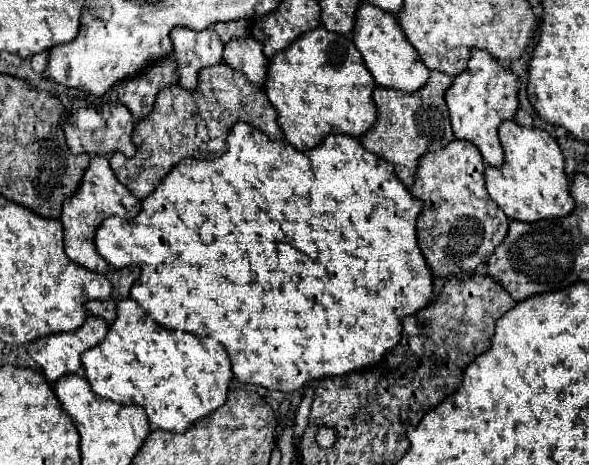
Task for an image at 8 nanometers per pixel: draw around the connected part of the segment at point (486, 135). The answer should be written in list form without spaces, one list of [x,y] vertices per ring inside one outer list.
[[[472,50],[466,72],[454,76],[454,82],[444,96],[450,110],[454,136],[472,142],[480,150],[484,162],[490,166],[502,166],[504,162],[504,150],[498,140],[498,126],[500,122],[514,118],[518,108],[518,88],[520,80],[512,70],[502,68],[488,52]]]

